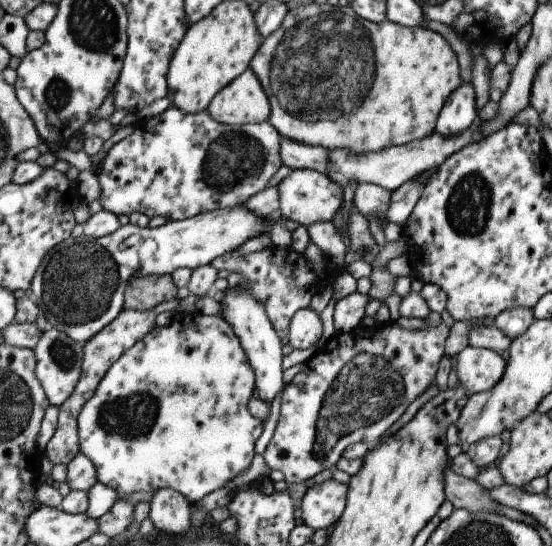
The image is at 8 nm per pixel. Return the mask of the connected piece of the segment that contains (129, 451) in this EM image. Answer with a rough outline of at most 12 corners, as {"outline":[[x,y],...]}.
{"outline":[[198,311],[125,349],[76,415],[118,496],[189,504],[262,422],[230,325]]}

